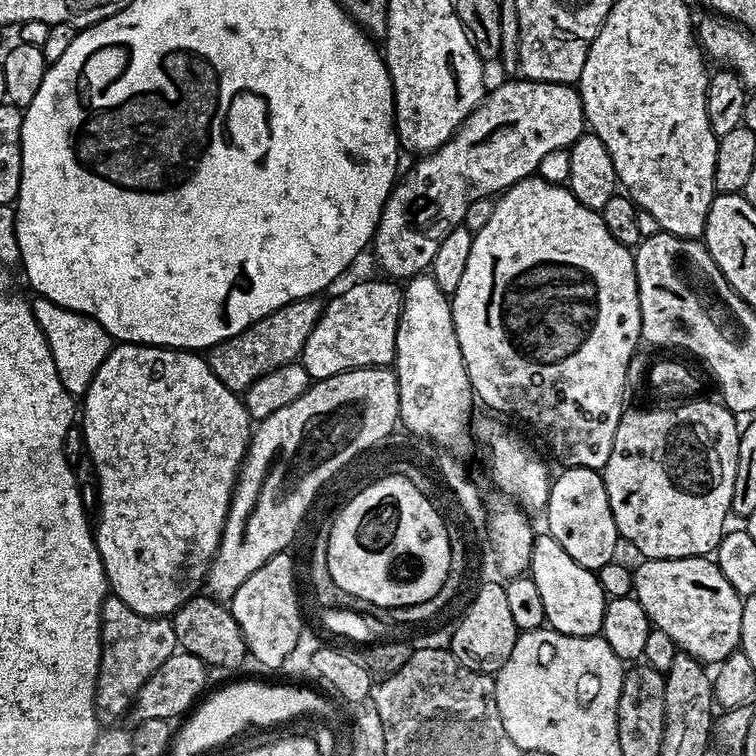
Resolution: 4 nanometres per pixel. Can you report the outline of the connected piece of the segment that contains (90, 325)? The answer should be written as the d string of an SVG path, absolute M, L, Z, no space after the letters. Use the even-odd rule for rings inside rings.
M39 298L33 299L31 306L34 318L50 346L50 354L54 358L58 378L62 378L62 386L66 386L66 390L73 398L83 397L94 374L98 374L98 366L106 362L109 350L114 347L112 337L100 323L86 314L66 310L54 302Z

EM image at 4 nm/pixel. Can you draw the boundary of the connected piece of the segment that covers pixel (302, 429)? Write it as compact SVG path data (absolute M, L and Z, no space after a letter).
M391 367L383 368L355 368L349 372L342 374L334 374L325 380L318 380L309 383L308 389L298 398L294 398L294 402L290 402L290 406L282 406L282 410L274 410L274 414L270 414L270 418L259 421L253 427L252 441L248 443L248 452L244 455L244 464L240 468L240 475L236 477L236 488L232 492L232 501L228 507L228 517L224 523L222 530L222 538L220 545L216 551L215 558L212 559L212 566L208 570L208 579L206 588L216 600L221 602L231 601L232 596L238 590L238 586L242 586L242 582L246 582L246 578L250 578L250 574L254 574L254 570L258 570L258 566L262 566L270 558L274 558L274 554L291 549L293 546L292 539L295 538L296 532L301 531L304 523L304 516L309 508L313 507L316 491L331 478L335 472L340 472L347 466L348 461L355 458L359 452L364 452L367 448L372 448L375 444L380 444L395 428L398 428L400 419L400 403L398 402L398 382L396 381L395 371Z

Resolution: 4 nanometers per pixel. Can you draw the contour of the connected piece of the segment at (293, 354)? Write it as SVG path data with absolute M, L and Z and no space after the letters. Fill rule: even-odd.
M319 299L295 300L293 304L282 306L266 318L254 322L234 338L207 349L206 359L210 370L214 370L214 378L218 378L218 382L222 382L222 386L232 392L242 394L255 382L257 373L299 361L306 338L310 338L310 330L314 330L321 311L322 304ZM252 368L256 368L257 373L252 372Z

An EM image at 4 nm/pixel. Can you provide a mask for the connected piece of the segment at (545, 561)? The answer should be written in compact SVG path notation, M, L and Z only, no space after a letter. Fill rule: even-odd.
M541 534L532 542L530 575L534 586L538 586L542 594L547 627L578 638L600 635L606 597L599 575L593 569L578 566L578 562L574 562L574 558L570 558L570 554L566 554L566 550L562 550L562 546L558 546L552 536Z

